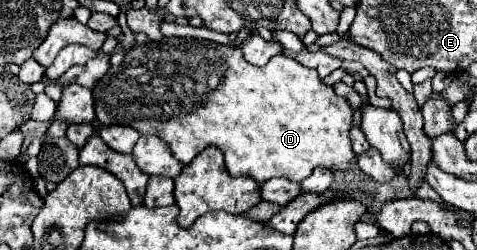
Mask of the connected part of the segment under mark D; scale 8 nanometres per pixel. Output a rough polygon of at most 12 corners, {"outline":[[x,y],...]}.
{"outline":[[162,38],[96,82],[100,126],[230,176],[346,170],[350,104],[284,54]]}

